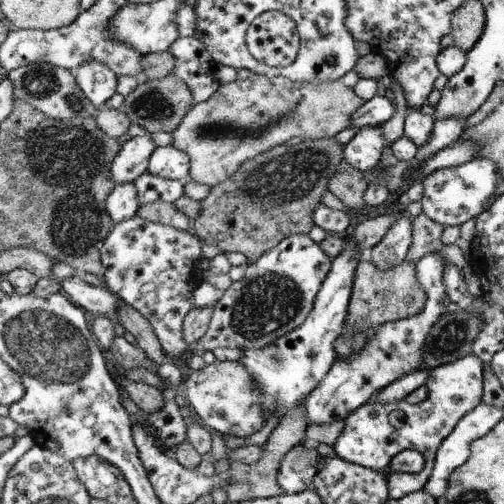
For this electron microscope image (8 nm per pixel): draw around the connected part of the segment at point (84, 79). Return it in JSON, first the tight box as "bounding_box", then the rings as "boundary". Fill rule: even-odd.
{"bounding_box":[73,61,117,110],"boundary":[[[98,61],[83,62],[73,73],[76,75],[77,83],[97,110],[105,108],[105,102],[116,93],[117,74],[114,74],[109,66]]]}

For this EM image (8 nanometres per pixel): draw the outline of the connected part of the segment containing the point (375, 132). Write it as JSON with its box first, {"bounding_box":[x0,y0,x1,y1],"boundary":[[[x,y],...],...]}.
{"bounding_box":[343,127,385,172],"boundary":[[[364,127],[345,144],[343,154],[350,166],[362,172],[369,171],[381,159],[385,145],[383,127]]]}

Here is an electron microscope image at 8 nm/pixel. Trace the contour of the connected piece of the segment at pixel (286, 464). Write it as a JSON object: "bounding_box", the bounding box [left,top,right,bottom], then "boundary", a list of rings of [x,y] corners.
{"bounding_box":[278,443,320,492],"boundary":[[[298,443],[285,454],[281,462],[278,480],[286,491],[302,492],[312,488],[313,478],[319,471],[320,453],[313,447]]]}

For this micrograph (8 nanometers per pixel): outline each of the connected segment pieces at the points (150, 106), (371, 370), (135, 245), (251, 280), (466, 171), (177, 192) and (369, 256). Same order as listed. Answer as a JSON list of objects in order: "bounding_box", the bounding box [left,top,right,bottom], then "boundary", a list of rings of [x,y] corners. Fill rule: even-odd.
[{"bounding_box":[120,73,193,134],"boundary":[[[170,73],[161,79],[141,79],[136,90],[125,96],[120,107],[133,124],[146,128],[149,134],[172,133],[185,118],[185,114],[193,106],[192,93],[176,75]]]},{"bounding_box":[305,252,451,423],"boundary":[[[434,252],[415,264],[415,276],[427,296],[421,312],[402,320],[381,324],[372,330],[372,336],[362,350],[351,354],[347,359],[337,359],[324,380],[305,398],[305,409],[310,423],[344,421],[350,413],[368,403],[374,392],[380,392],[405,374],[415,373],[421,368],[426,370],[426,366],[423,366],[426,337],[451,302],[443,283],[445,260],[439,252]]]},{"bounding_box":[101,214,202,360],"boundary":[[[138,214],[132,218],[113,224],[101,250],[101,263],[104,267],[103,280],[109,290],[118,298],[133,306],[152,325],[165,355],[176,360],[188,350],[188,343],[183,337],[183,320],[192,310],[194,292],[200,286],[200,260],[202,244],[196,234],[187,230],[178,230],[175,226],[150,222]]]},{"bounding_box":[198,235,332,353],"boundary":[[[308,235],[286,237],[254,262],[247,263],[244,276],[238,281],[232,281],[230,287],[222,292],[214,306],[209,329],[198,341],[199,349],[202,353],[215,348],[264,349],[292,333],[301,327],[313,312],[317,294],[331,268],[332,259],[329,254]]]},{"bounding_box":[421,157,502,227],"boundary":[[[476,157],[451,169],[438,169],[422,182],[424,195],[421,202],[424,214],[445,227],[460,227],[471,218],[477,219],[487,209],[486,204],[490,198],[494,198],[496,188],[502,181],[499,166],[489,158]]]},{"bounding_box":[134,171,185,206],"boundary":[[[150,171],[142,173],[134,182],[139,204],[144,206],[149,202],[164,201],[173,203],[185,194],[184,183],[178,179],[165,179]]]},{"bounding_box":[361,215,413,271],"boundary":[[[408,215],[400,217],[376,246],[361,252],[362,259],[373,263],[381,271],[398,267],[407,257],[413,241],[411,221]]]}]

